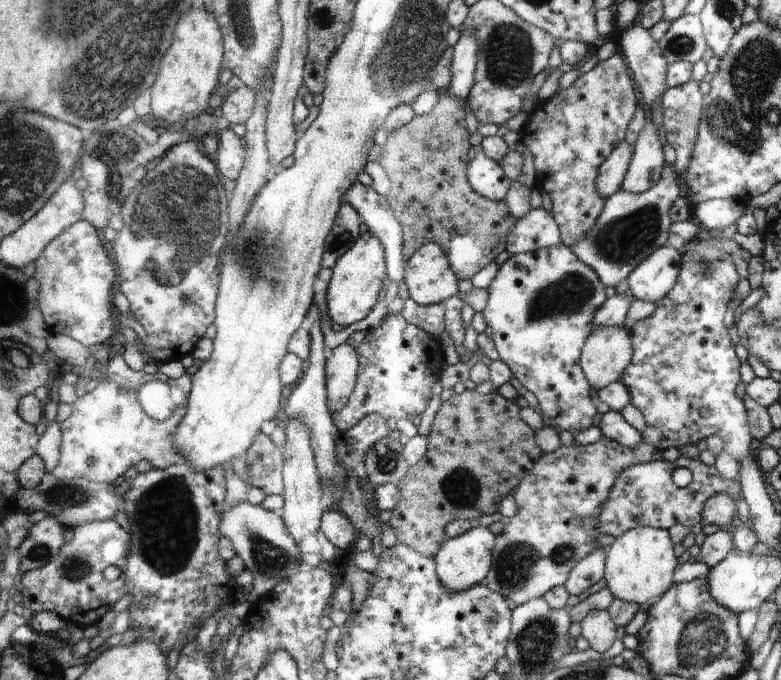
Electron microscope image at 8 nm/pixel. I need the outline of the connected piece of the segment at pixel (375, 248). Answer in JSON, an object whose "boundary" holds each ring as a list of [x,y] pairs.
{"boundary":[[[367,230],[367,234],[363,234],[359,238],[359,242],[337,262],[337,266],[333,268],[333,280],[331,280],[331,288],[329,288],[329,300],[327,300],[327,316],[331,318],[331,322],[345,326],[351,326],[355,322],[361,322],[363,318],[367,318],[371,314],[371,310],[375,308],[377,300],[381,298],[381,288],[385,288],[385,280],[387,280],[387,258],[385,258],[385,248],[383,244]]]}

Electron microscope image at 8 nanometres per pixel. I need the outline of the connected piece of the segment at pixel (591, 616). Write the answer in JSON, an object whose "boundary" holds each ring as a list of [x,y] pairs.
{"boundary":[[[589,612],[583,620],[581,620],[581,636],[587,640],[587,644],[591,646],[591,650],[603,654],[613,638],[615,638],[615,632],[613,632],[613,618],[609,616],[609,612]]]}

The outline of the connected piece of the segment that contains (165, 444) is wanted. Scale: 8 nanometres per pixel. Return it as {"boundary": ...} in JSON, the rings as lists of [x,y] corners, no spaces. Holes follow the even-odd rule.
{"boundary":[[[113,356],[109,366],[105,368],[105,380],[99,386],[77,398],[71,404],[71,416],[61,424],[63,428],[63,444],[61,444],[61,462],[53,470],[59,480],[67,478],[85,478],[95,484],[111,484],[119,476],[123,476],[131,466],[137,466],[141,460],[153,464],[155,470],[167,470],[171,466],[183,466],[187,460],[181,456],[179,448],[175,446],[175,430],[183,422],[189,406],[189,394],[193,390],[193,376],[185,374],[179,380],[169,378],[165,372],[159,374],[145,374],[135,372],[125,356]],[[153,380],[161,380],[173,384],[173,394],[177,398],[175,414],[159,422],[151,418],[141,406],[141,386]]]}

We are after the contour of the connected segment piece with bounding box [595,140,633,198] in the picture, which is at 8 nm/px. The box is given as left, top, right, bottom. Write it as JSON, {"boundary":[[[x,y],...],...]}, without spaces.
{"boundary":[[[623,140],[623,142],[619,142],[615,146],[611,156],[601,164],[595,186],[597,186],[597,192],[603,198],[613,196],[621,188],[625,172],[627,172],[627,166],[631,162],[631,154],[633,154],[633,146]]]}

